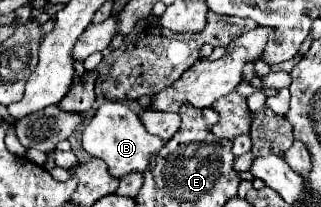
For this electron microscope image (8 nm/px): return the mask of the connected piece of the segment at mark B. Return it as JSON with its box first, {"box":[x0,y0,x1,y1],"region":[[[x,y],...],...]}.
{"box":[83,101,163,177],"region":[[[105,101],[93,115],[93,119],[85,125],[83,131],[83,149],[99,157],[107,163],[109,173],[113,177],[123,177],[131,171],[145,171],[153,167],[155,155],[163,147],[163,139],[159,135],[151,135],[145,131],[139,117],[121,101]]]}

